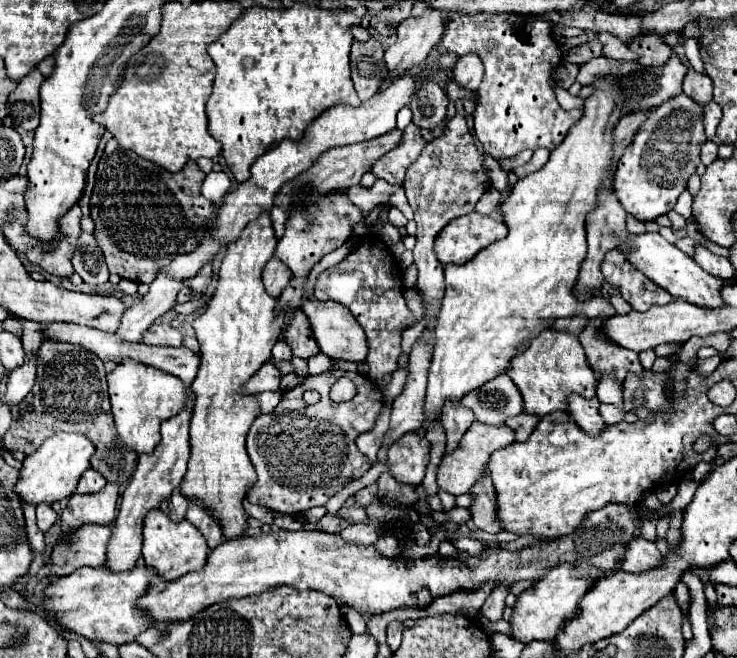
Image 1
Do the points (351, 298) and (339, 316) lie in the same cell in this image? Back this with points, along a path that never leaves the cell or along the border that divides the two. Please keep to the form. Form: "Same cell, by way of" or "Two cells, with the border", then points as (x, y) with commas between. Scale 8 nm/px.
Two cells, with the border (314, 298), (322, 302), (331, 300), (341, 303), (353, 314), (353, 317), (363, 328), (368, 343), (368, 358), (364, 362)

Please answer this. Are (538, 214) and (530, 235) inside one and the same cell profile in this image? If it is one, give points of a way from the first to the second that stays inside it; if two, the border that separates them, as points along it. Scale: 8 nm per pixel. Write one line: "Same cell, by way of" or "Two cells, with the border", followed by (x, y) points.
Same cell, by way of (532, 225)

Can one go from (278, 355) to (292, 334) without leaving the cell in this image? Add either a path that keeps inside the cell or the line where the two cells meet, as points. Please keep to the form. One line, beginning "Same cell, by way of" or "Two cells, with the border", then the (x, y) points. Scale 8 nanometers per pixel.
Two cells, with the border (281, 338), (292, 349), (292, 356)

